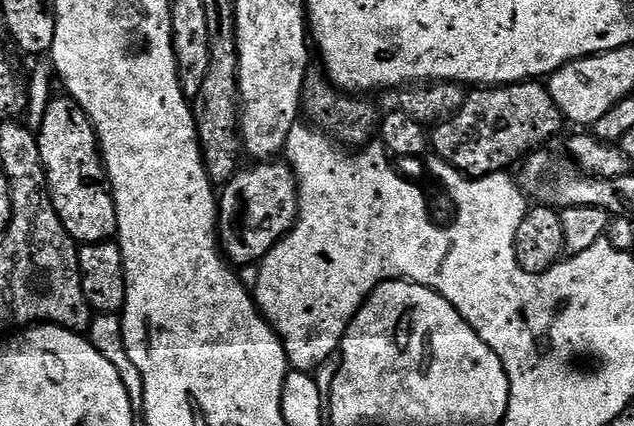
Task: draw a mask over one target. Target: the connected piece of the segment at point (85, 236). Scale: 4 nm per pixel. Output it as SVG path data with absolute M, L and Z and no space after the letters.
M53 97L35 134L49 182L49 196L67 233L81 245L112 240L117 234L117 206L97 145L97 130L85 110L74 99Z

